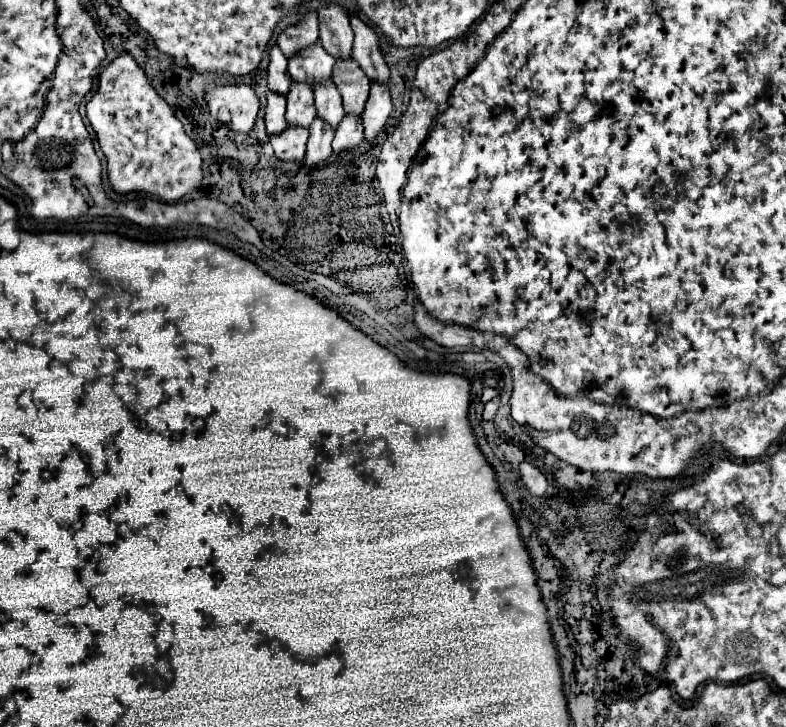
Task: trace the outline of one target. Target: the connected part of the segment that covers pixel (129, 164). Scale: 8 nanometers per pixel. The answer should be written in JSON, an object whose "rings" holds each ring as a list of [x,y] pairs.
{"rings":[[[128,52],[102,66],[98,90],[86,104],[86,116],[108,160],[108,182],[116,194],[146,192],[164,202],[176,202],[202,186],[204,172],[198,148]]]}

